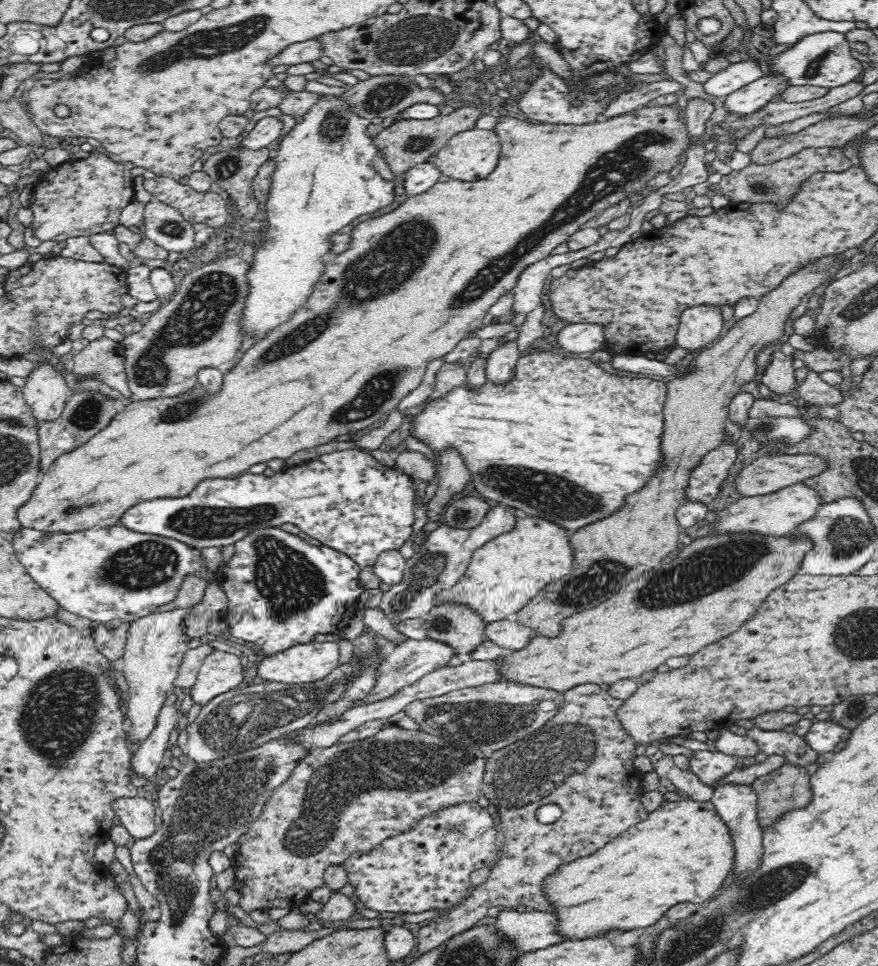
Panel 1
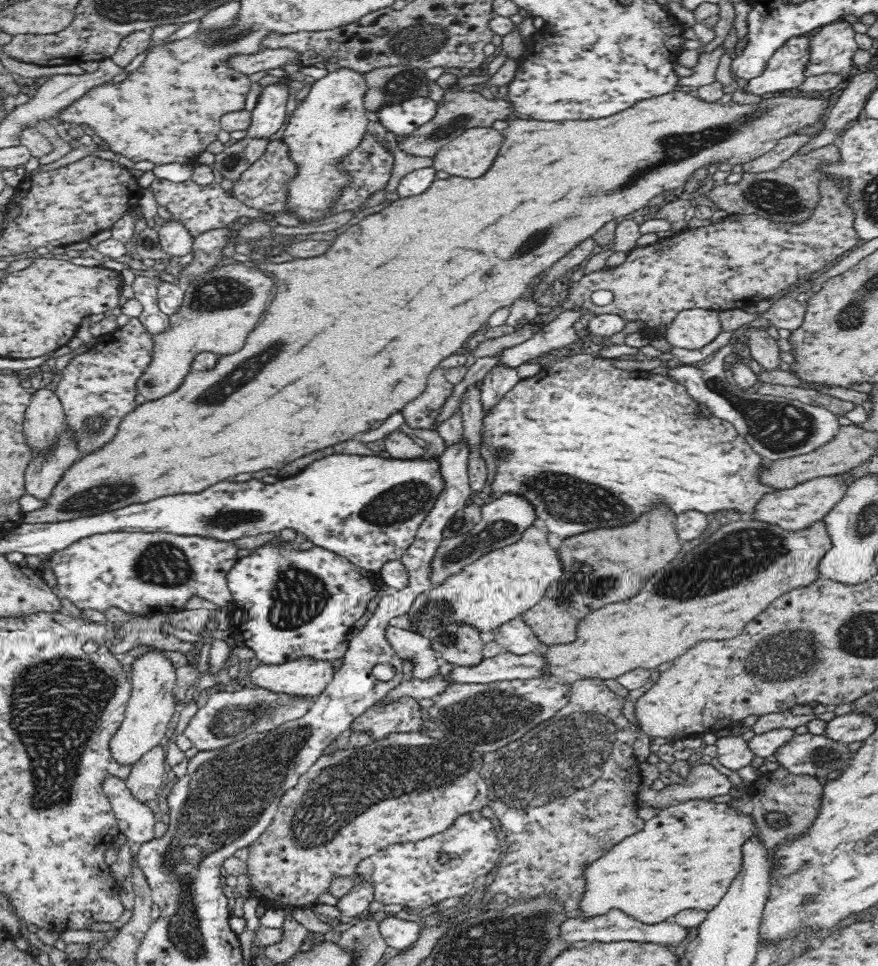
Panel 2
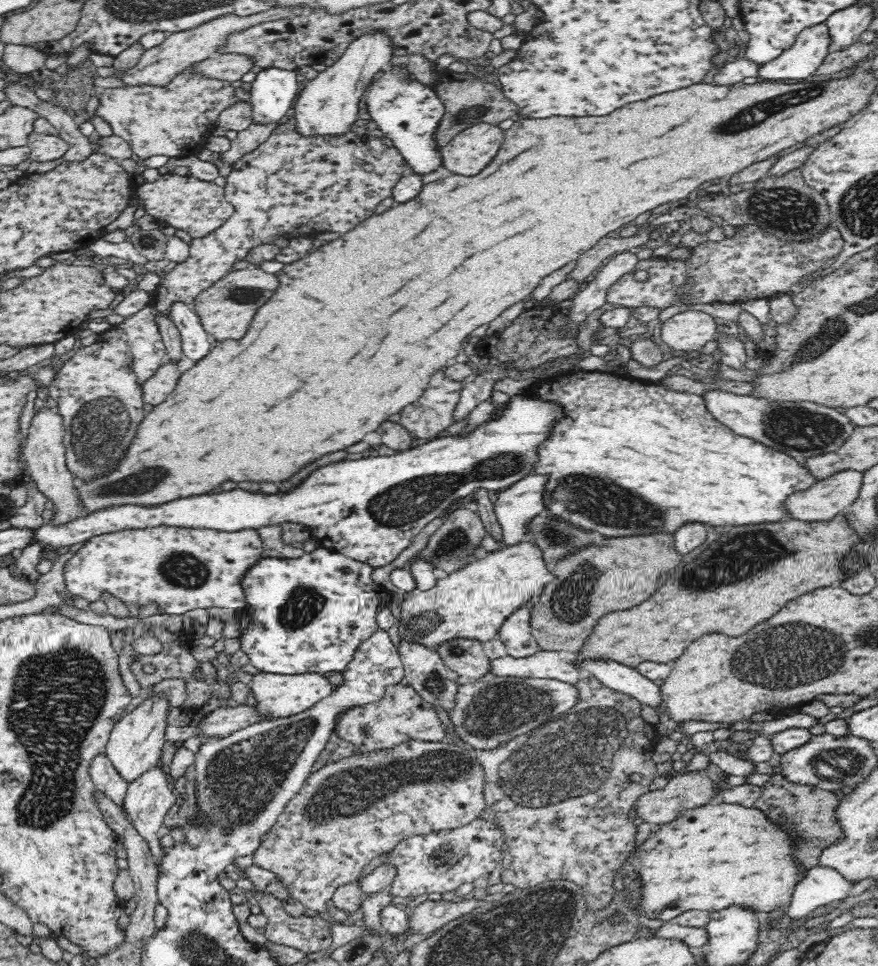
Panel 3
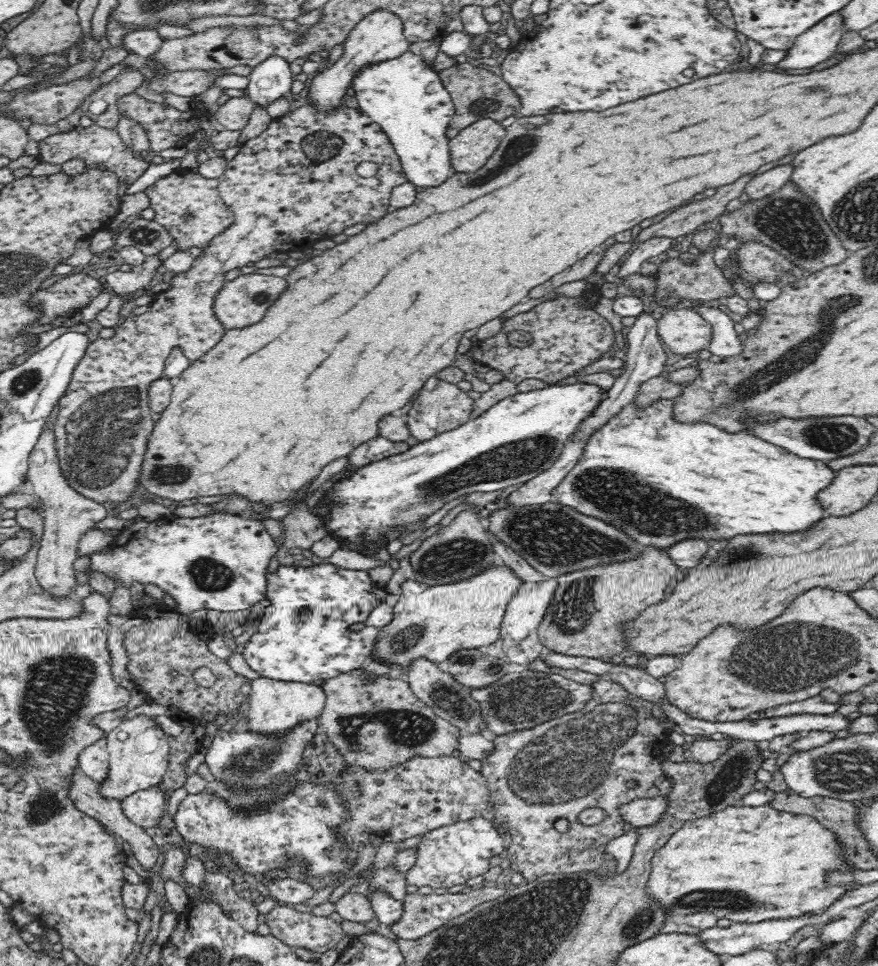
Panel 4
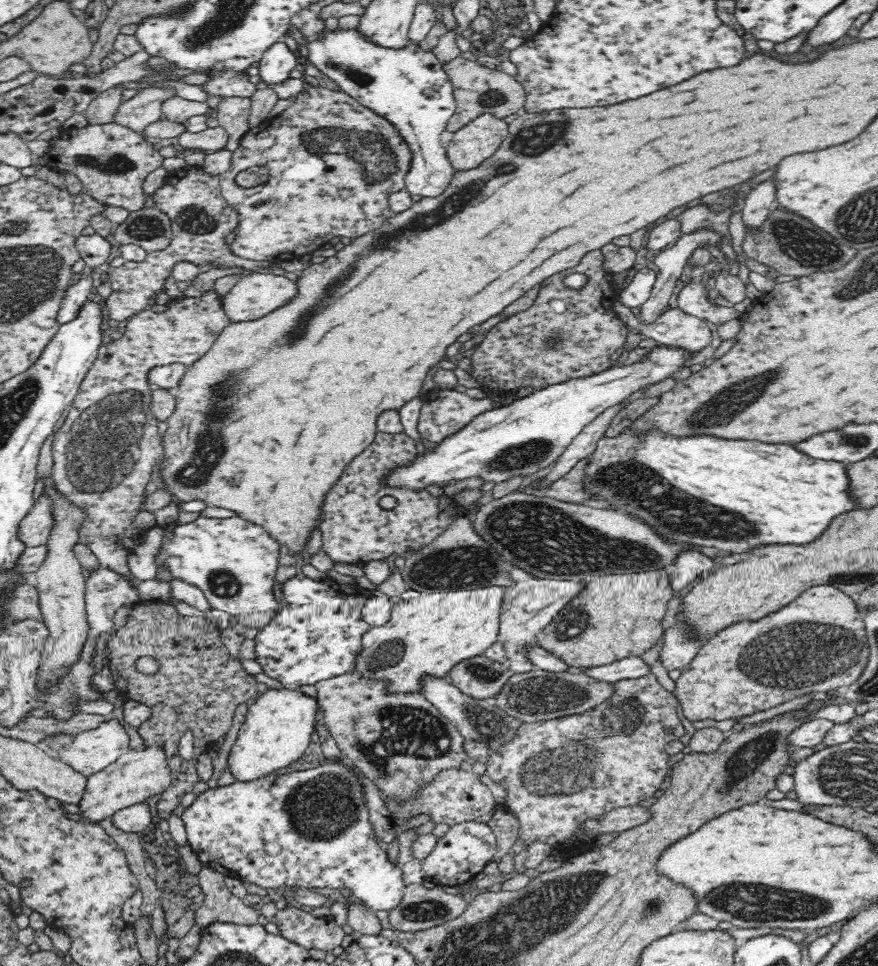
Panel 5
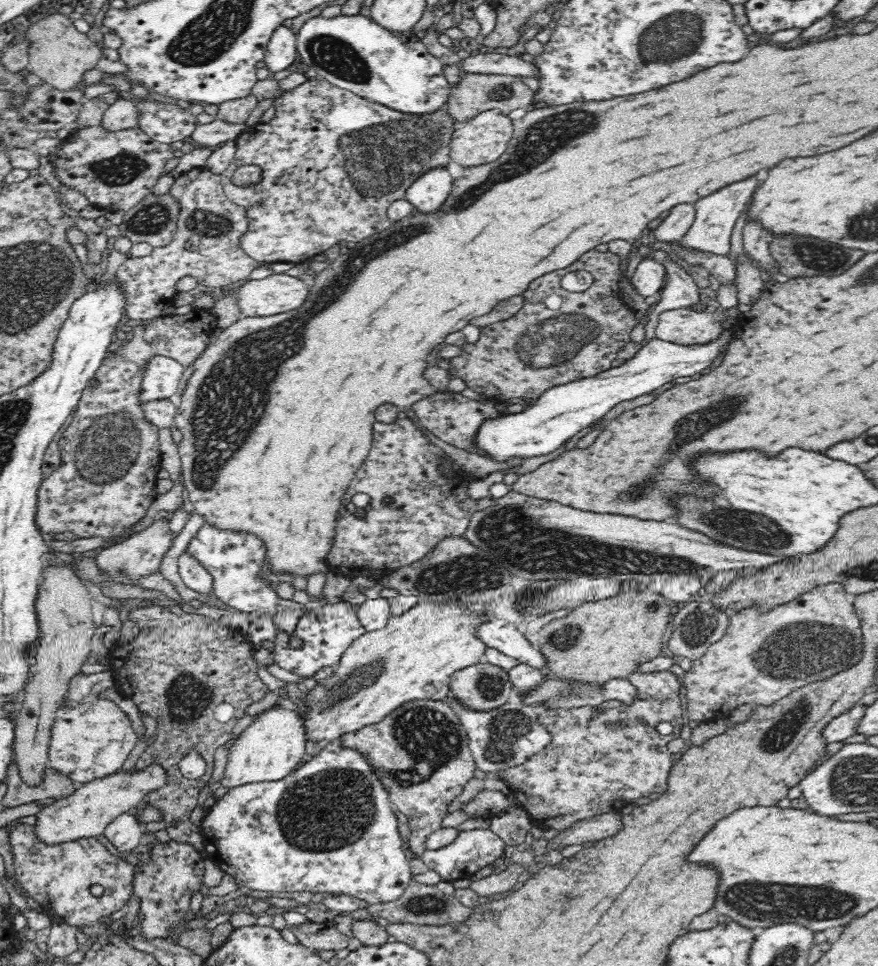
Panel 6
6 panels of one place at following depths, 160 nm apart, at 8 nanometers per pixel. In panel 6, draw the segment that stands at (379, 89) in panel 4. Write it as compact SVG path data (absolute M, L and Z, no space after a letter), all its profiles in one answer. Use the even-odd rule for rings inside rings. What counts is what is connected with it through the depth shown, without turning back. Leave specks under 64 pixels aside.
M321 15L307 20L297 34L297 54L302 63L317 72L317 76L325 79L338 88L350 91L370 102L386 106L406 115L427 115L446 111L452 84L444 74L445 65L437 56L432 56L420 37L412 32L398 36L380 27L378 23L362 15L324 18ZM436 166L426 170L408 186L405 199L420 212L436 212L444 204L452 188L454 180L450 177L446 166Z

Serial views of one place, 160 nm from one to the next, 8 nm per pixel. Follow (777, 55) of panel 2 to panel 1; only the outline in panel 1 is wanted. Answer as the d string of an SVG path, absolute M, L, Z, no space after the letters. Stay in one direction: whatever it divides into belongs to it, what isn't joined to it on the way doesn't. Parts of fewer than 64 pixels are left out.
M770 73L725 96L723 106L729 119L735 114L749 115L775 100L786 87L788 83L782 77Z

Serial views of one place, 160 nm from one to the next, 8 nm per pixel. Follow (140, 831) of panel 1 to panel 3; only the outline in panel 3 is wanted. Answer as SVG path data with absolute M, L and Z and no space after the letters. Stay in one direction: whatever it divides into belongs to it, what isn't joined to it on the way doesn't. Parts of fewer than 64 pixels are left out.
M106 754L94 757L93 763L89 768L89 773L97 790L112 799L122 809L122 813L129 818L129 814L123 808L128 781L119 775L119 772L114 768L114 765Z

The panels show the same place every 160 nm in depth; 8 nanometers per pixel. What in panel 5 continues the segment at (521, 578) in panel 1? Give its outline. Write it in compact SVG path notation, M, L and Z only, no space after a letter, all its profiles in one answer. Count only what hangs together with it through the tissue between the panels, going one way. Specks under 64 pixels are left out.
M484 586L474 590L451 590L421 594L411 600L400 599L393 603L390 620L379 627L371 627L362 636L362 650L356 658L355 672L366 678L387 680L387 688L394 692L420 691L424 674L448 678L448 672L458 662L480 656L497 641L501 604L505 595L504 586Z

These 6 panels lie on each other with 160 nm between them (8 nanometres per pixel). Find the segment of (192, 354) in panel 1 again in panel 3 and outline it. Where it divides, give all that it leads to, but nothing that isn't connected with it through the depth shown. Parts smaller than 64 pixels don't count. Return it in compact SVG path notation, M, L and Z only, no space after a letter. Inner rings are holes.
M258 266L233 270L226 273L218 282L194 296L191 307L198 315L204 331L214 342L224 340L242 340L258 308L274 294L278 288L278 279L273 273L267 273ZM165 358L161 368L158 368L154 376L142 384L143 403L151 404L153 407L164 403L168 394L176 388L178 380L181 378L182 373L178 363L178 361Z

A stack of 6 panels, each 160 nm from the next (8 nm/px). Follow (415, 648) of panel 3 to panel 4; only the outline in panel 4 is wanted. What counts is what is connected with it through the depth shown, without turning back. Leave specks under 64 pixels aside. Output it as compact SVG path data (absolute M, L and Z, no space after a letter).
M420 656L408 664L406 675L414 695L424 704L431 706L440 718L459 728L461 733L478 733L482 728L482 713L478 701L470 697L471 688L460 684L447 670L442 669L442 665Z

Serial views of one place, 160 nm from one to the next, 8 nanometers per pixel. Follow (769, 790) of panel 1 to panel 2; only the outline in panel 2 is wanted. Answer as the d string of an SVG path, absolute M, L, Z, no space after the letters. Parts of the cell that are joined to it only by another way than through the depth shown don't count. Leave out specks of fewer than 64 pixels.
M779 765L776 770L766 772L755 780L749 792L750 817L753 818L756 831L766 844L766 851L770 855L779 843L792 836L800 836L814 820L817 820L822 800L822 785L817 777L792 774L786 767Z

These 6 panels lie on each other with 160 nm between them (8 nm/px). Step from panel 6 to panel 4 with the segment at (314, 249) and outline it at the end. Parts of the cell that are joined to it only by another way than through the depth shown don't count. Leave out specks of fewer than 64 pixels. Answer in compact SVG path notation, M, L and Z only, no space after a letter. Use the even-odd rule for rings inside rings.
M304 102L301 107L294 108L294 111L288 115L273 119L268 125L268 128L254 140L246 141L239 149L234 159L226 163L226 168L221 174L219 179L219 193L223 198L223 201L230 207L233 212L234 220L232 224L222 234L214 236L210 240L208 246L202 248L202 252L198 256L194 256L192 260L192 266L186 270L186 272L178 272L169 274L168 282L170 287L164 291L158 292L153 295L153 300L148 306L148 311L145 314L138 317L129 316L127 319L123 319L118 325L113 327L115 333L111 338L100 338L95 342L92 342L85 351L85 356L81 359L81 362L75 367L73 371L72 379L68 383L66 392L62 394L61 400L58 402L58 416L54 422L54 430L56 435L56 450L61 466L61 471L66 478L66 481L70 484L76 492L79 492L82 496L95 500L96 502L103 503L109 507L121 507L125 506L135 495L138 493L138 487L136 487L137 479L139 476L140 464L142 464L142 456L144 456L144 450L146 450L146 444L148 444L148 436L154 428L154 421L152 421L151 409L149 404L149 396L147 392L150 392L150 383L163 377L163 370L165 369L165 363L168 356L171 354L175 347L180 347L184 351L184 355L191 360L196 361L205 356L214 346L217 346L227 331L222 327L222 323L214 315L214 299L218 294L218 291L224 286L227 281L225 274L229 270L234 268L242 268L246 266L248 262L257 262L265 258L266 254L270 252L280 251L287 252L290 250L304 250L311 247L317 240L330 238L336 234L344 232L348 226L354 226L354 224L360 224L360 222L376 222L386 214L386 209L391 209L391 190L406 181L403 168L401 167L400 157L394 150L394 145L390 143L386 133L382 131L382 127L378 126L364 111L361 109L348 108L348 106L338 109L335 113L318 113L312 105L308 102ZM360 162L376 162L378 164L378 173L370 178L364 178L354 170Z

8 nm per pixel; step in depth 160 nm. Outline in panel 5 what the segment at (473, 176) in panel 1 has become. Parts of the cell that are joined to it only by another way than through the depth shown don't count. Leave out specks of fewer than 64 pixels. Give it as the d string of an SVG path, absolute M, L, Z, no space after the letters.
M490 113L480 115L471 120L465 127L454 132L454 138L448 142L446 147L447 157L456 171L476 168L498 150L498 146L502 144L502 140L506 138L507 134L508 124L504 119L499 119Z

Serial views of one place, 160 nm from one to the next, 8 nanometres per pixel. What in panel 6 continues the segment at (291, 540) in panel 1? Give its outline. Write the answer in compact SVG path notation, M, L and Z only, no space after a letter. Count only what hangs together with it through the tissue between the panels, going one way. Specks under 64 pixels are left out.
M323 594L307 595L307 612L298 619L298 624L292 632L278 630L270 651L275 664L296 674L300 680L319 676L321 668L324 667L334 669L346 649L367 631L358 619L360 605L342 599L330 603Z

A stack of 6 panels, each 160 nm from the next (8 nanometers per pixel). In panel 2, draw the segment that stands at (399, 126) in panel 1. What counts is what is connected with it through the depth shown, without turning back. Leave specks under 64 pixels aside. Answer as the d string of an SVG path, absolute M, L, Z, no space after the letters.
M446 91L443 101L437 105L434 118L428 120L426 124L422 124L422 126L418 126L412 134L402 134L402 137L397 135L397 147L412 156L430 156L430 158L433 158L445 144L461 136L466 129L491 127L492 122L504 120L514 111L514 105L511 102L497 100L493 97L488 99L478 92Z

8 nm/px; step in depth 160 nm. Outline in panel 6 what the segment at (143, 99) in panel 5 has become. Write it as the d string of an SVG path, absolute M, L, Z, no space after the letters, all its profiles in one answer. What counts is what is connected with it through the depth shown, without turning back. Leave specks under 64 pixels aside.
M121 96L104 111L101 125L106 127L110 132L139 128L140 118L141 108L137 108L137 104L133 104L130 97Z

